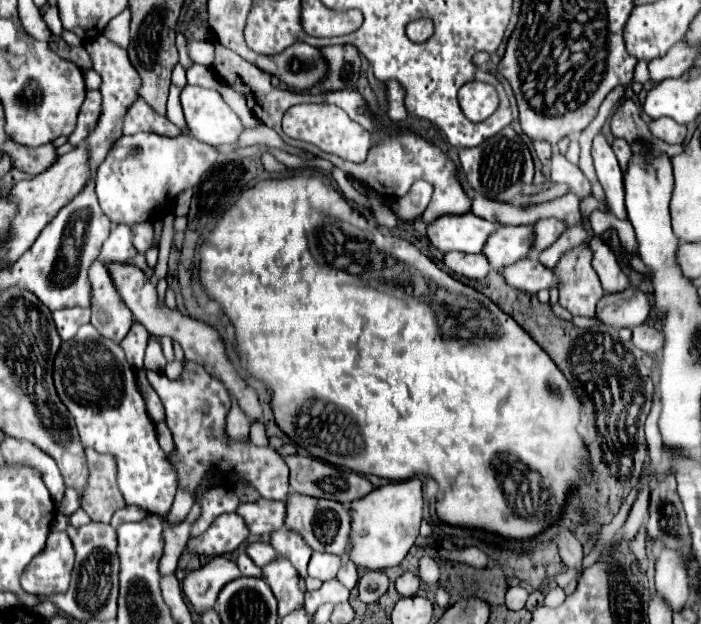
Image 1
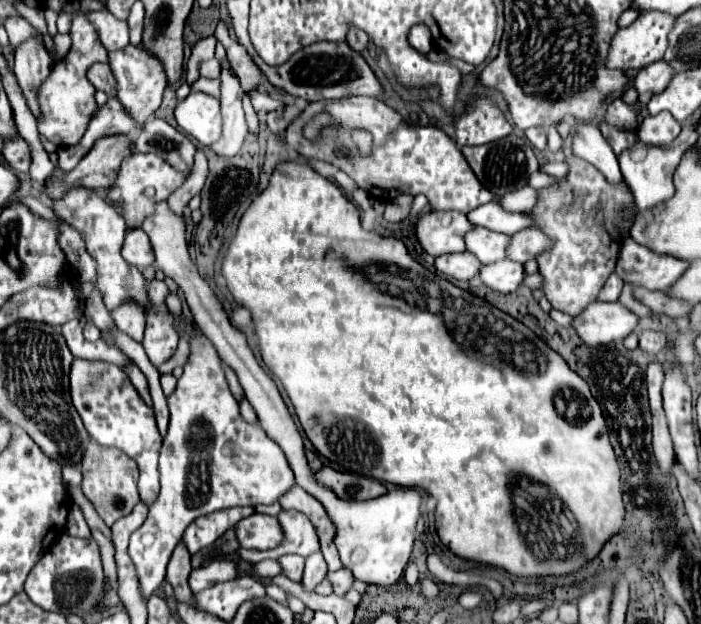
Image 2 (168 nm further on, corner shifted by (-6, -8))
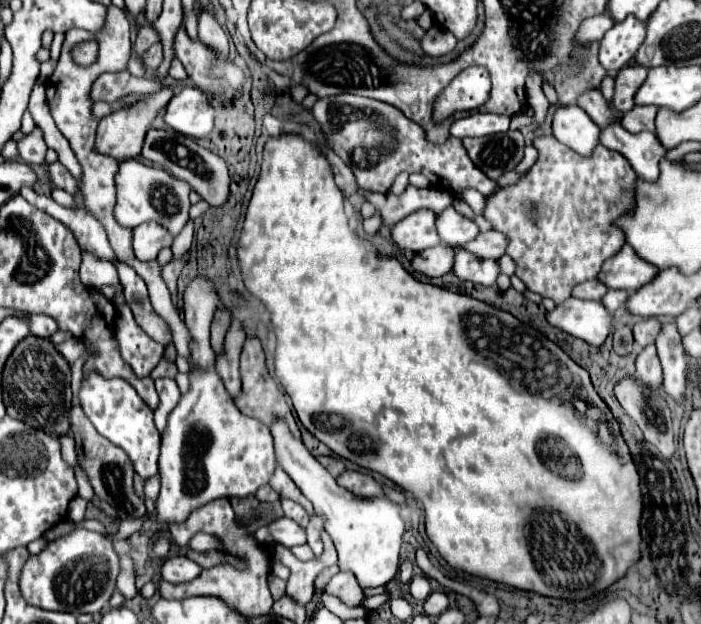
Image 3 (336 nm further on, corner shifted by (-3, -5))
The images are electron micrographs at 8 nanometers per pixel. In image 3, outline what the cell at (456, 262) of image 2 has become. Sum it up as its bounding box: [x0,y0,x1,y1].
[413,244,455,278]

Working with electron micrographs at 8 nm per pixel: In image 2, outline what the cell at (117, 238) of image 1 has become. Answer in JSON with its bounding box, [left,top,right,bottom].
[122,229,154,271]

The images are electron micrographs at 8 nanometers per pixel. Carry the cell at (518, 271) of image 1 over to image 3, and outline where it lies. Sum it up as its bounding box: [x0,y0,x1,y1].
[453,250,501,286]

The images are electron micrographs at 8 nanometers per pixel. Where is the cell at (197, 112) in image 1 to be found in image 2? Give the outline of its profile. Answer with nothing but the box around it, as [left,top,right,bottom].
[174,91,222,145]

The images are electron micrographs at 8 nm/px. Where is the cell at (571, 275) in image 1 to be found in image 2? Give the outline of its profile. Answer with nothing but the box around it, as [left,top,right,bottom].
[524,155,638,315]

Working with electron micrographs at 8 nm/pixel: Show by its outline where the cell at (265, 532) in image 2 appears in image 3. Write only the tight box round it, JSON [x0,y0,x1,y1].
[267,518,305,548]

